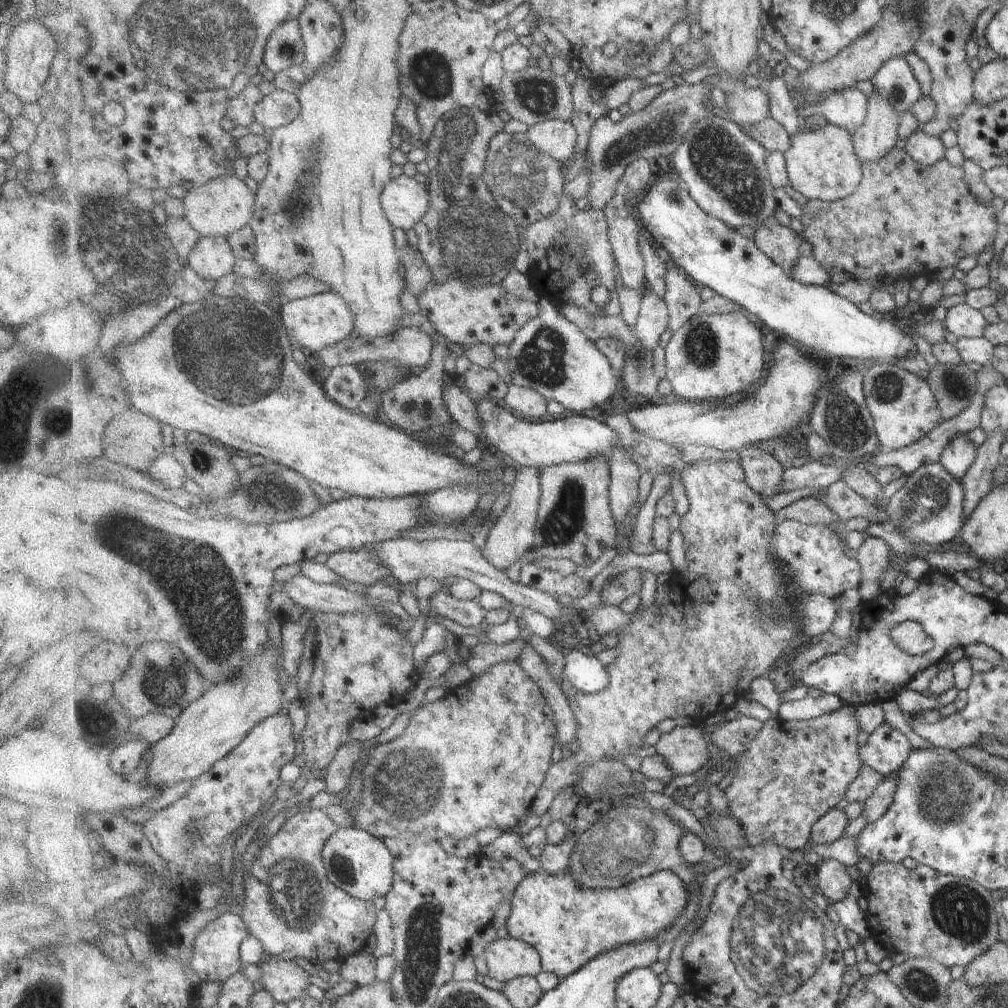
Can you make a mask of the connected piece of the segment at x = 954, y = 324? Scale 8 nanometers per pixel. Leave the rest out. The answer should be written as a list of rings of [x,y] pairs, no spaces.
[[[960,303],[947,310],[943,324],[959,339],[960,337],[982,337],[989,322],[984,318],[982,311],[973,309],[969,304]]]

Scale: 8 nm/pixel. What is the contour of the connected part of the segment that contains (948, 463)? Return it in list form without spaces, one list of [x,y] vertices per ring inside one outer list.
[[[966,433],[956,434],[952,440],[944,447],[940,462],[958,480],[962,480],[966,471],[977,456],[978,446],[968,439]]]

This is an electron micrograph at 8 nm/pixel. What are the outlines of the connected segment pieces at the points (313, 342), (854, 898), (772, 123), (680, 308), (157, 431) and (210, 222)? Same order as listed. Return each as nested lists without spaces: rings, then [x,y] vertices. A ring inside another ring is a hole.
[[[336,291],[304,297],[303,299],[287,300],[282,306],[284,322],[292,333],[294,340],[305,351],[316,353],[333,344],[342,343],[350,338],[357,328],[355,312],[348,301]]]
[[[854,881],[850,894],[846,900],[842,902],[835,902],[834,908],[840,916],[840,923],[845,926],[853,928],[853,930],[860,935],[860,938],[867,938],[870,936],[870,924],[867,922],[867,917],[860,910],[858,900],[862,896],[861,889],[859,888],[859,881]]]
[[[768,117],[762,123],[752,127],[749,133],[770,153],[788,152],[793,145],[793,136],[786,130],[786,126],[773,117]]]
[[[678,264],[678,268],[666,274],[665,300],[669,306],[673,334],[676,334],[692,318],[702,314],[701,287]]]
[[[130,408],[128,412],[116,417],[107,428],[103,447],[105,455],[114,462],[125,464],[134,470],[147,472],[153,467],[155,460],[166,454],[170,449],[164,444],[164,432],[162,432],[162,424],[158,418],[146,416],[144,412],[138,412],[134,408]]]
[[[237,175],[220,177],[187,192],[185,216],[204,237],[229,237],[251,224],[257,208],[257,193]]]

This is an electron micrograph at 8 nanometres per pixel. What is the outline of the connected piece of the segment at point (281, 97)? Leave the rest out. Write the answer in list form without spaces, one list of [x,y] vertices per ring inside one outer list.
[[[278,87],[276,92],[266,95],[256,107],[256,118],[265,128],[277,128],[292,124],[302,112],[302,103],[295,92]]]

